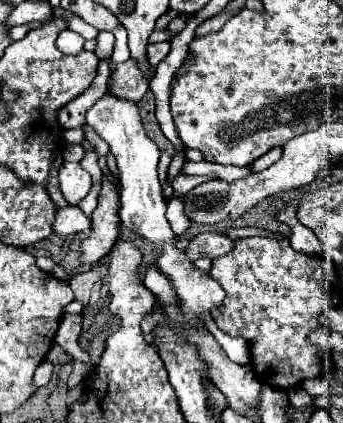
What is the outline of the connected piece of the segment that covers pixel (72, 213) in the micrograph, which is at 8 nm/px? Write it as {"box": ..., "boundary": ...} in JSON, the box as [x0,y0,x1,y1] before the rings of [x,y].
{"box":[53,206,91,236],"boundary":[[[65,206],[59,208],[61,210],[61,226],[59,220],[53,222],[53,234],[61,234],[61,236],[69,236],[69,234],[79,234],[91,228],[91,220],[81,212],[79,206]]]}

